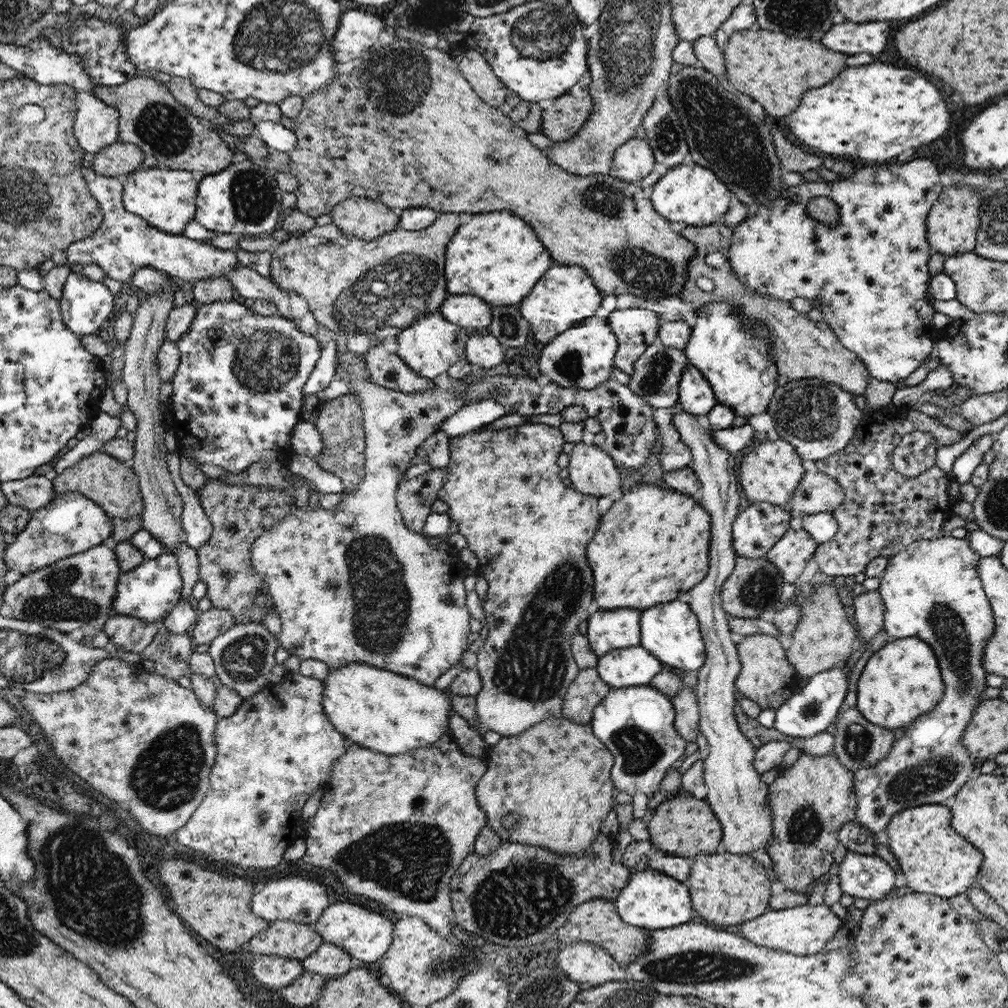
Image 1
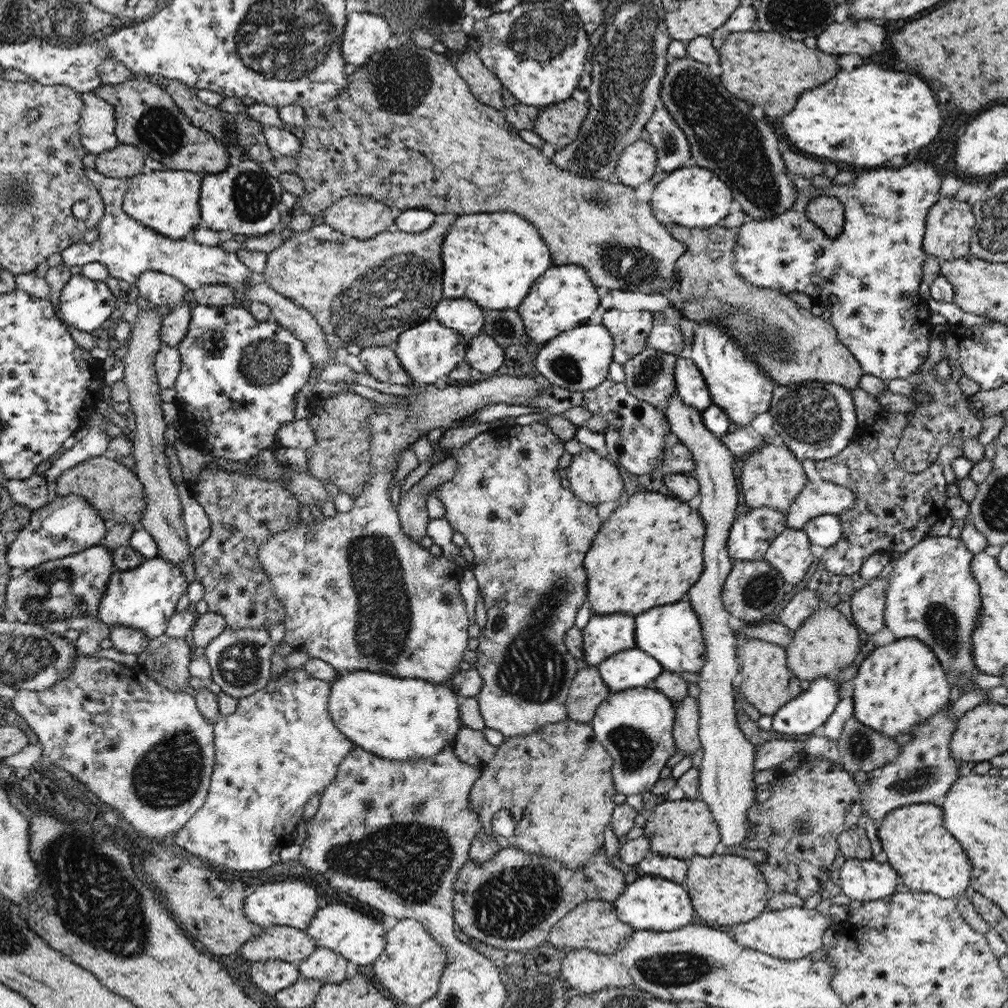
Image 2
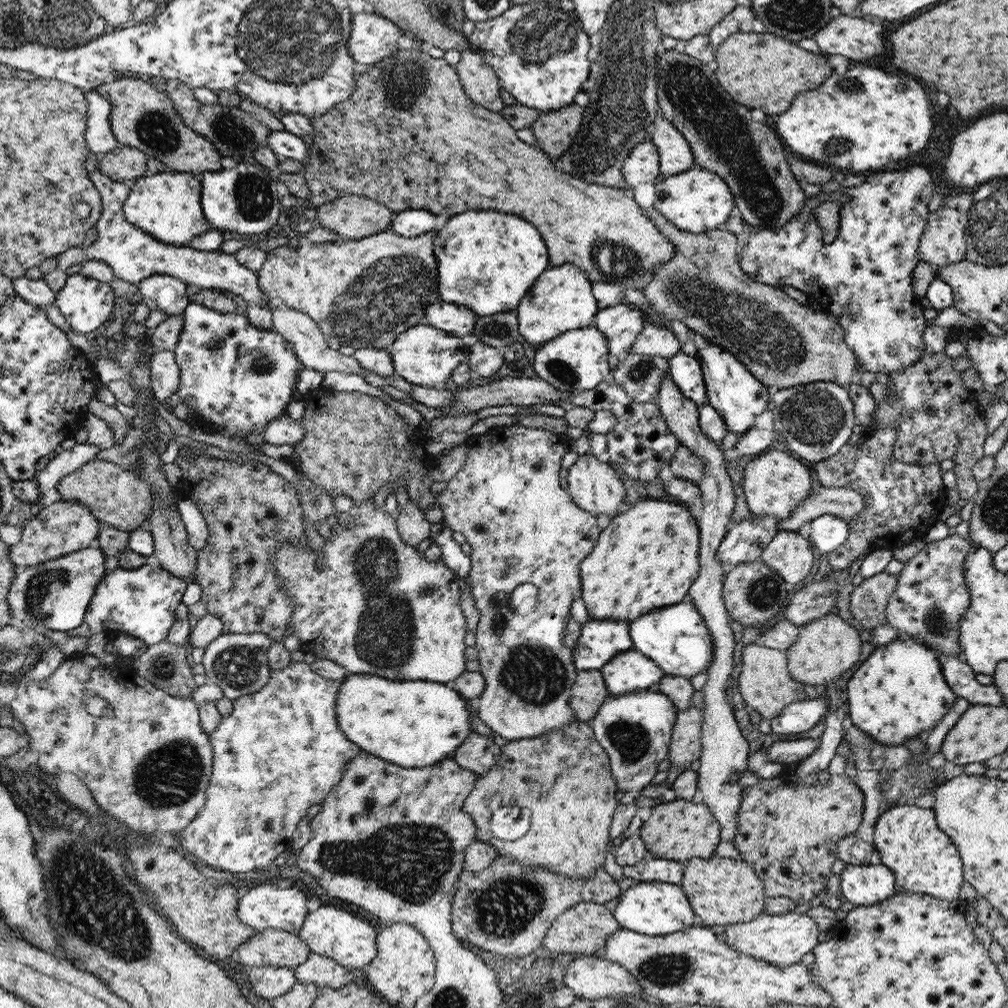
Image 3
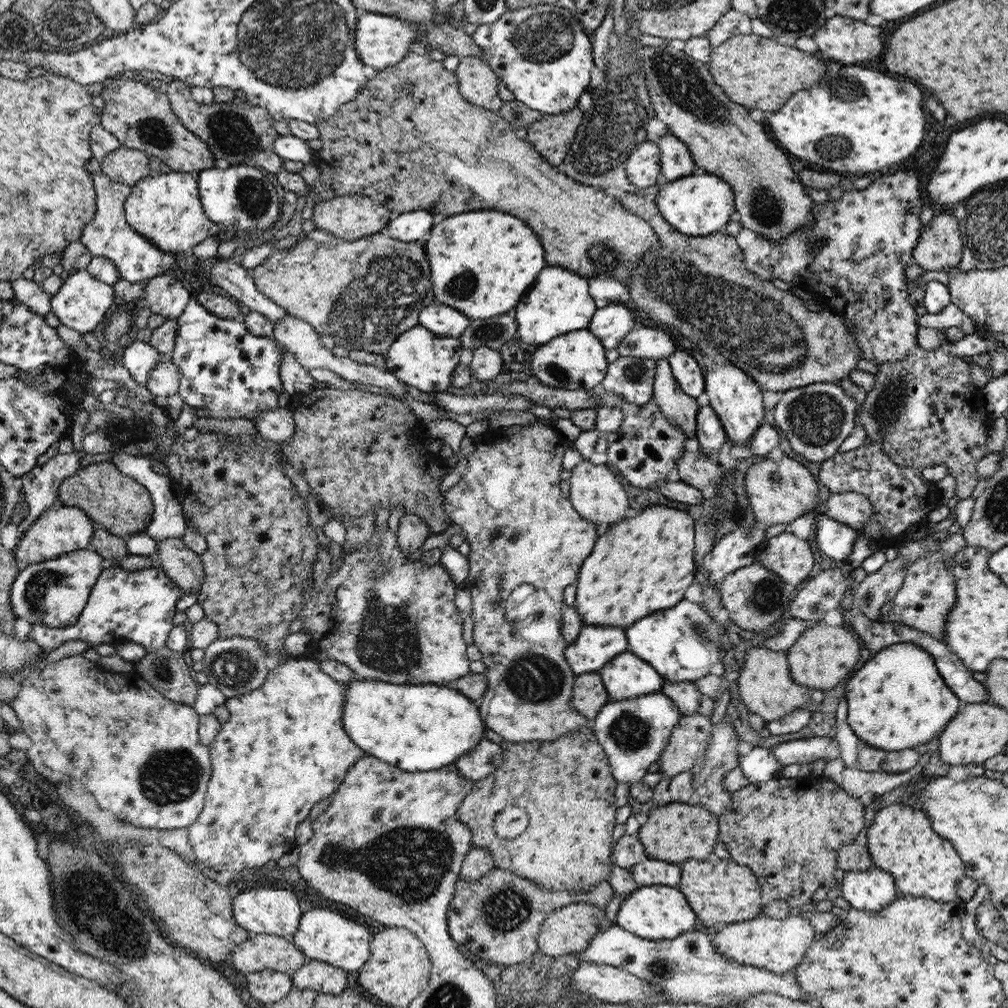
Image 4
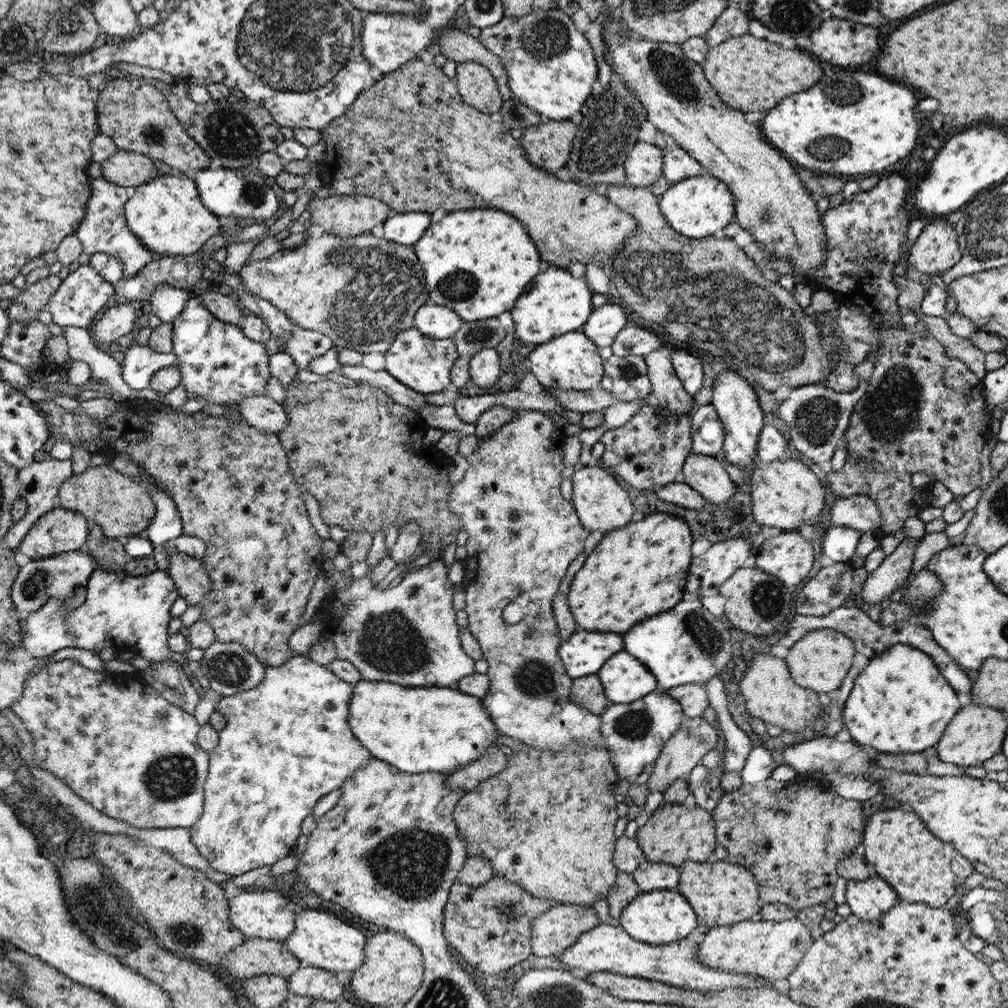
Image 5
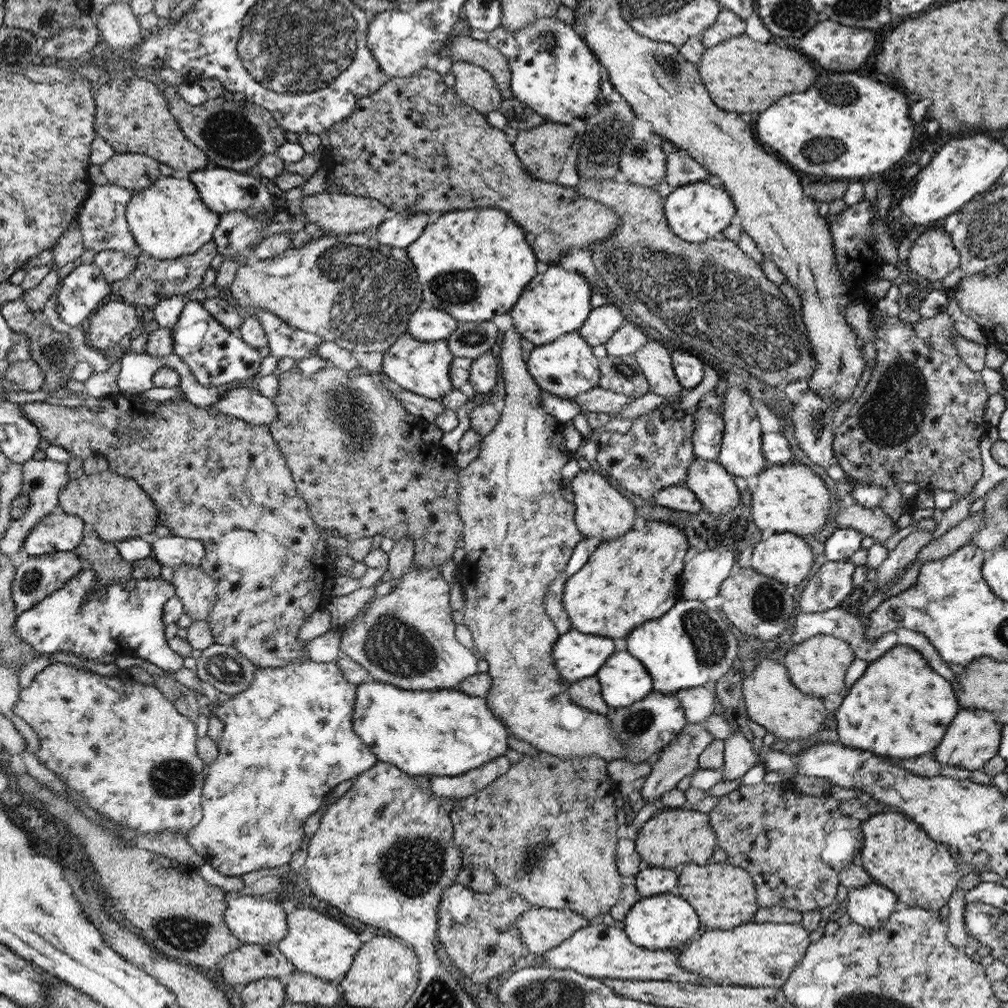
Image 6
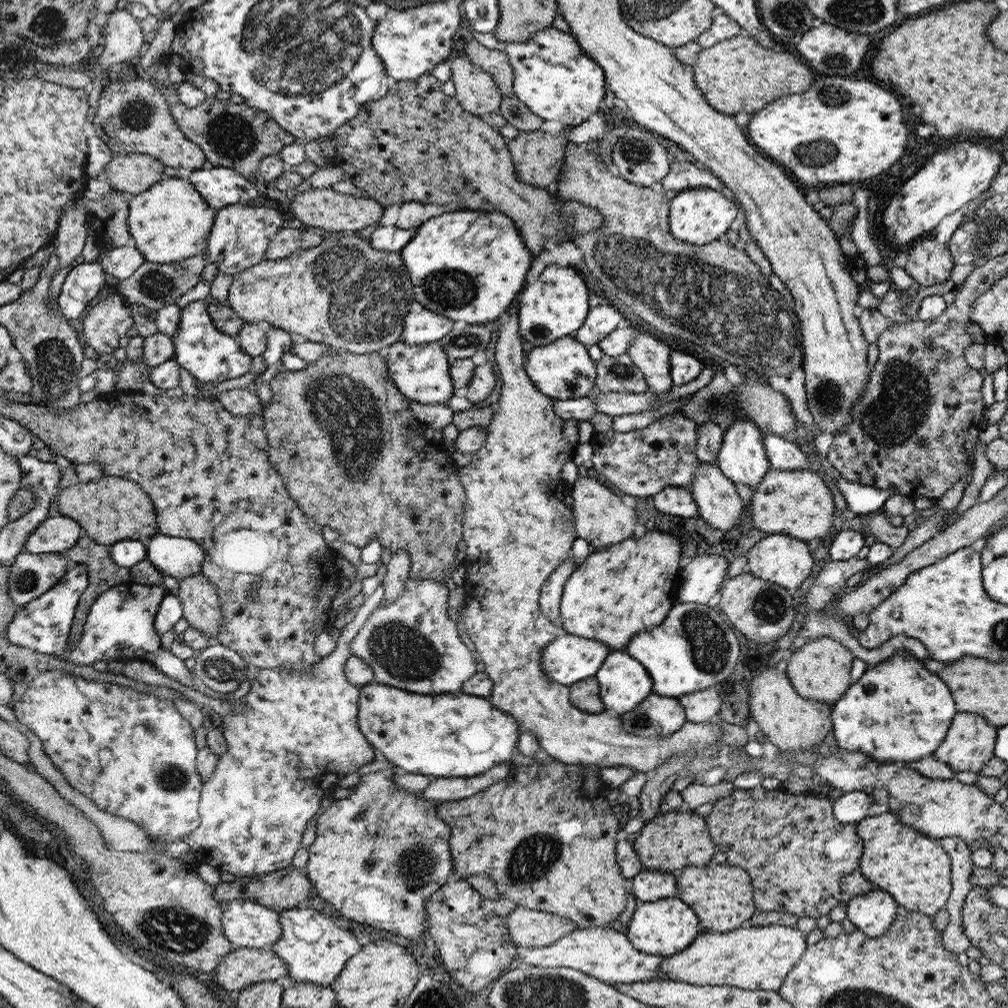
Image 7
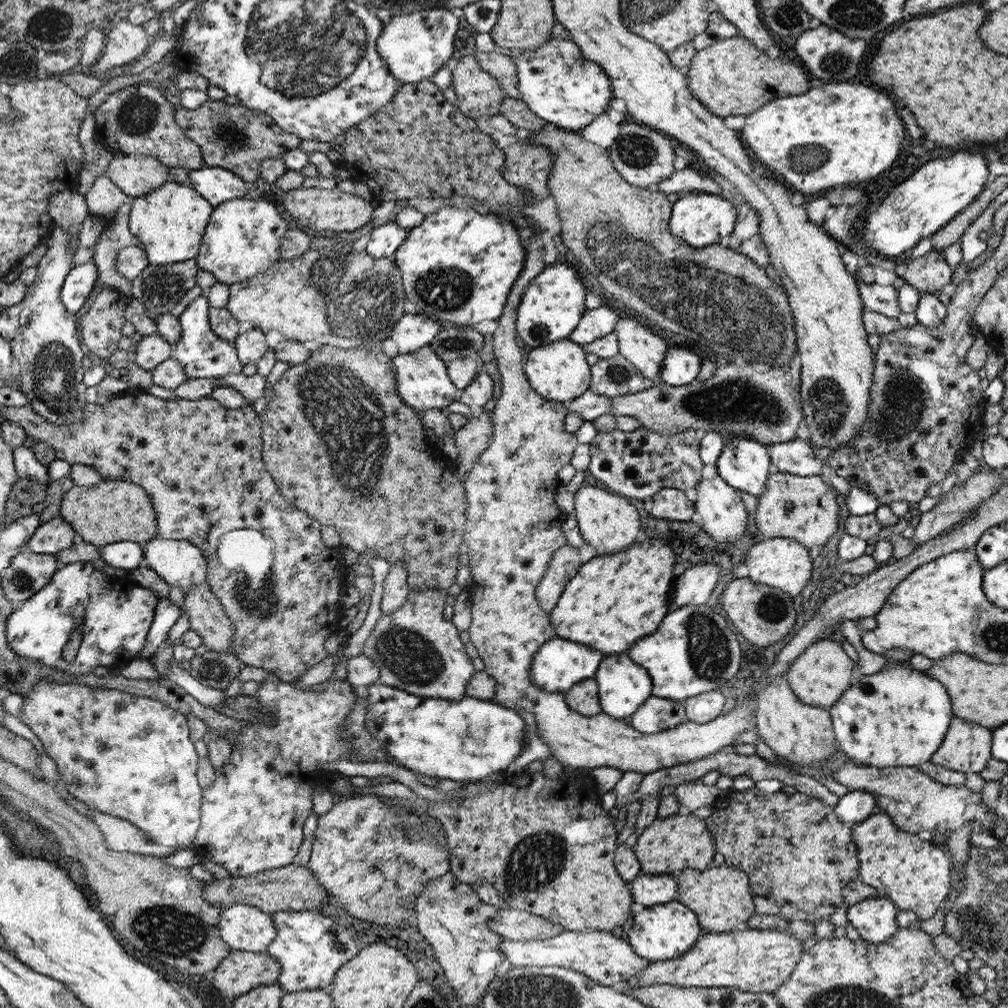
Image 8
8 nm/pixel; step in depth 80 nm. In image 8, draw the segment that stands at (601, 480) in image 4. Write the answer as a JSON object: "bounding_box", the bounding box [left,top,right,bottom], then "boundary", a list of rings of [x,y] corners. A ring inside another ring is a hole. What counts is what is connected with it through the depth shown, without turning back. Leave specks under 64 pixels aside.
{"bounding_box":[575,485,640,556],"boundary":[[[593,485],[582,486],[576,491],[575,509],[579,530],[587,544],[594,547],[596,556],[602,554],[616,554],[628,550],[634,544],[640,532],[640,516],[636,507],[620,498],[618,494],[608,494],[608,491]]]}

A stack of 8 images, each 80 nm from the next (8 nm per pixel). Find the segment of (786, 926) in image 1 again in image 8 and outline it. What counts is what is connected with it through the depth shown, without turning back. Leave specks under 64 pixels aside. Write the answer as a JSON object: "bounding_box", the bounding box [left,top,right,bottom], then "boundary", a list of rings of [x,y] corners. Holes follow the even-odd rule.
{"bounding_box":[626,929,804,994],"boundary":[[[736,929],[702,936],[684,955],[664,961],[652,961],[642,974],[626,979],[629,988],[655,984],[674,984],[686,988],[738,988],[742,992],[773,994],[801,962],[804,942],[787,931]]]}

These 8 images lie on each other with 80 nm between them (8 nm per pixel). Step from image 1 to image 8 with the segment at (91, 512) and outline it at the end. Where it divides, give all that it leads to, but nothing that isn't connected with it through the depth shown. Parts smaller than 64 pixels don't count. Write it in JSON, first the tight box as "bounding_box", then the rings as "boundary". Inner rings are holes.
{"bounding_box":[25,518,77,554],"boundary":[[[59,518],[42,523],[30,537],[25,550],[38,554],[55,554],[73,546],[77,531],[73,525]]]}

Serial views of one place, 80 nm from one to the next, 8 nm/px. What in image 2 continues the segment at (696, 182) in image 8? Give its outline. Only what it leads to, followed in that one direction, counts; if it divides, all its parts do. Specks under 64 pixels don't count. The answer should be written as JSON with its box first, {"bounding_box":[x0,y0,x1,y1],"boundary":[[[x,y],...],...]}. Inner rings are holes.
{"bounding_box":[646,102,692,174],"boundary":[[[662,102],[657,105],[653,118],[646,123],[650,144],[657,149],[661,169],[668,174],[683,168],[692,158],[692,150],[685,131],[680,127],[669,109]]]}

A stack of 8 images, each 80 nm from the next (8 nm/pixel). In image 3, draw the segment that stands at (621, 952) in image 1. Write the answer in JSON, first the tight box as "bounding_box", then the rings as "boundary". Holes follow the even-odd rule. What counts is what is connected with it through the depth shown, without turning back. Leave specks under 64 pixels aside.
{"bounding_box":[542,902,624,955],"boundary":[[[596,902],[578,903],[553,920],[549,930],[546,931],[542,946],[558,954],[575,952],[592,955],[602,950],[609,936],[620,929],[624,928],[604,904]]]}

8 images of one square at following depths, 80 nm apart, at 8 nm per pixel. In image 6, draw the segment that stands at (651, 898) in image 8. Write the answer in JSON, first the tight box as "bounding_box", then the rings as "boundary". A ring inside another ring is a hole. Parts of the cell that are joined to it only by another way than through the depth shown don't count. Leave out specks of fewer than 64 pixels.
{"bounding_box":[632,866,678,897],"boundary":[[[643,866],[632,879],[642,897],[675,892],[678,870]]]}

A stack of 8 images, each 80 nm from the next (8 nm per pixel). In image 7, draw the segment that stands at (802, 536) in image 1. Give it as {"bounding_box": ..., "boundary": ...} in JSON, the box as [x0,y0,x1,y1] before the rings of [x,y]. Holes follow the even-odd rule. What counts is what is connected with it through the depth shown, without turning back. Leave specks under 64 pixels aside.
{"bounding_box":[747,534,814,590],"boundary":[[[784,534],[768,535],[760,539],[749,550],[747,563],[750,573],[754,576],[762,580],[769,580],[790,590],[798,588],[810,576],[810,572],[814,568],[814,560],[812,560],[808,546],[797,538]]]}

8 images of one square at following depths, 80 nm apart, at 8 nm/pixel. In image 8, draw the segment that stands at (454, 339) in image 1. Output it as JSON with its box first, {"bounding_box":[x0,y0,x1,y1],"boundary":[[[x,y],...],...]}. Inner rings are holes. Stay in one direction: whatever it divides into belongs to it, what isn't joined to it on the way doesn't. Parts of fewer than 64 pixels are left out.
{"bounding_box":[392,344,456,411],"boundary":[[[430,344],[419,348],[416,352],[398,354],[392,360],[397,373],[397,392],[414,411],[446,409],[446,406],[450,406],[456,400],[455,384],[450,382],[451,377],[449,372],[446,372],[446,362],[437,356]]]}

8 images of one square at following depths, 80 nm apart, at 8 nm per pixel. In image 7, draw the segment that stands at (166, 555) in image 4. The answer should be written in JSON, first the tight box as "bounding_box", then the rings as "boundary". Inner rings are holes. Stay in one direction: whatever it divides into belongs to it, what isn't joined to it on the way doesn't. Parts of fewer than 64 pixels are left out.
{"bounding_box":[176,572,222,643],"boundary":[[[201,572],[188,578],[180,578],[179,591],[176,595],[183,606],[183,618],[189,622],[211,643],[218,643],[218,631],[222,625],[221,602],[217,588]]]}

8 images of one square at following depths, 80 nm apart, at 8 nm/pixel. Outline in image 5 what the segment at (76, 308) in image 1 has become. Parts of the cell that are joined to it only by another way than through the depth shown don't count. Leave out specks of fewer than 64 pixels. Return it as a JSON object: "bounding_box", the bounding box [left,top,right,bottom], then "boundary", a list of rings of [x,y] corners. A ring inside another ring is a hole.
{"bounding_box":[46,264,115,328],"boundary":[[[77,264],[72,272],[60,284],[49,300],[46,307],[52,315],[53,321],[60,326],[75,326],[85,328],[90,322],[96,322],[96,316],[100,310],[106,308],[108,300],[115,296],[113,284],[106,281],[97,269],[88,265]]]}

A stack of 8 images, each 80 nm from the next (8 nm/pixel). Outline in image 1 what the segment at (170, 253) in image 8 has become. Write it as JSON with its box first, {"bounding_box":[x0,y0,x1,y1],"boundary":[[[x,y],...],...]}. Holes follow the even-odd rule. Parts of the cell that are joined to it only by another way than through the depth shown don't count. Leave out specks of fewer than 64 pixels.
{"bounding_box":[122,166,205,235],"boundary":[[[157,166],[144,167],[127,177],[122,196],[124,209],[140,216],[158,230],[172,235],[182,234],[188,222],[197,214],[196,190],[199,190],[198,182],[202,181],[205,175],[200,172],[178,171]]]}

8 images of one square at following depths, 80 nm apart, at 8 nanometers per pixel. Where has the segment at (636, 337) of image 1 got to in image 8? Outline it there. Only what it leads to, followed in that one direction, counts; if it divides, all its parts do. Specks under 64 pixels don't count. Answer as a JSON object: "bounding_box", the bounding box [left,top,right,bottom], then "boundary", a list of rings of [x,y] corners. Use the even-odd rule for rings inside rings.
{"bounding_box":[568,306,618,345],"boundary":[[[601,306],[585,312],[579,326],[568,337],[572,341],[587,345],[599,338],[605,338],[613,332],[617,324],[618,314],[612,308]]]}

